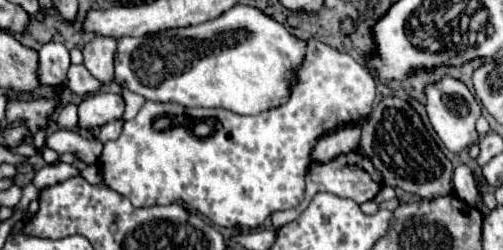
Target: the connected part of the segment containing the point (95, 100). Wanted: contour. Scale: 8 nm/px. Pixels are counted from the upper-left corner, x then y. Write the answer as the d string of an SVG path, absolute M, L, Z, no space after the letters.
M115 93L89 95L79 105L79 127L101 127L113 119L121 119L125 111L125 99Z

